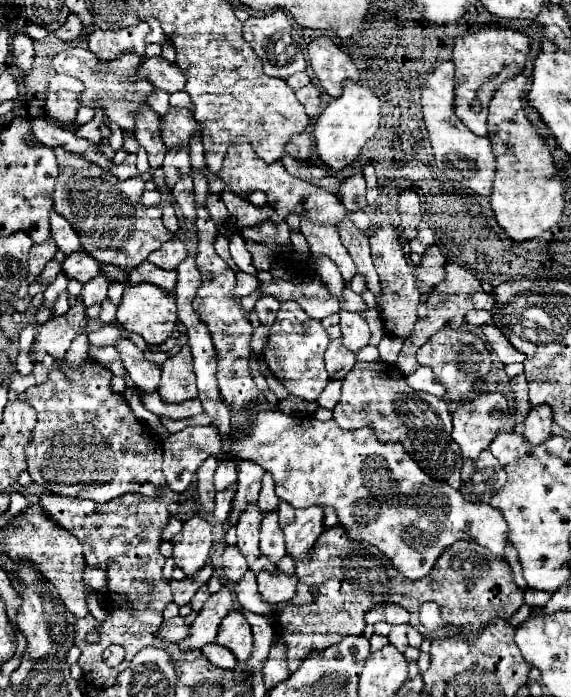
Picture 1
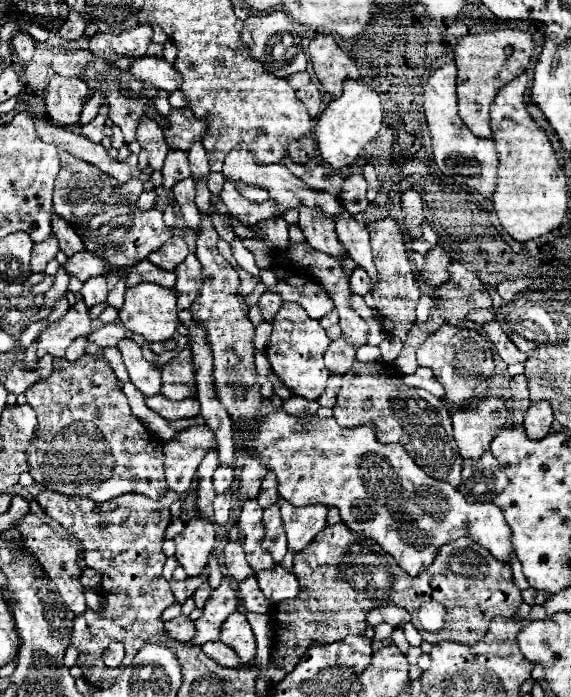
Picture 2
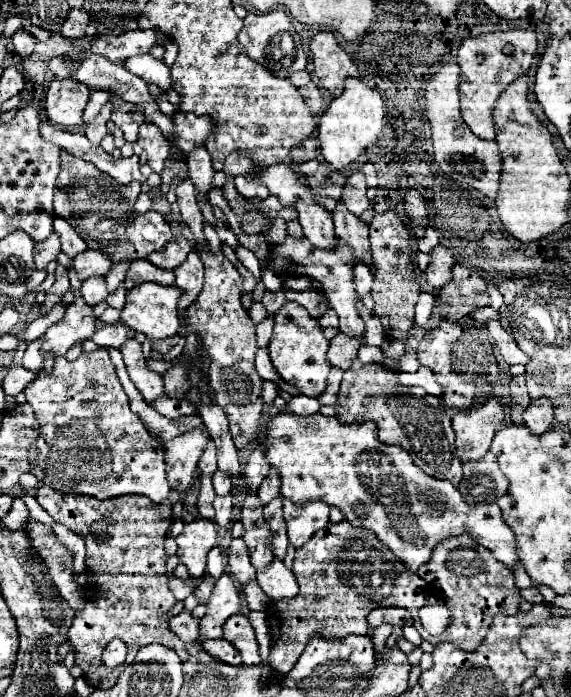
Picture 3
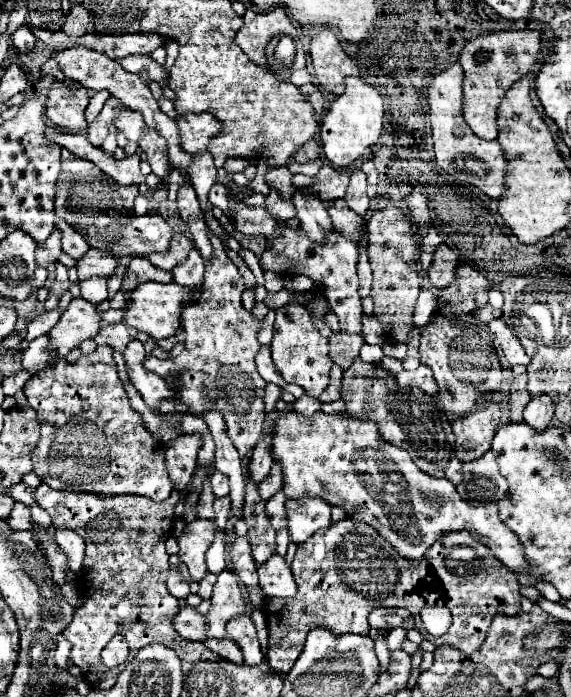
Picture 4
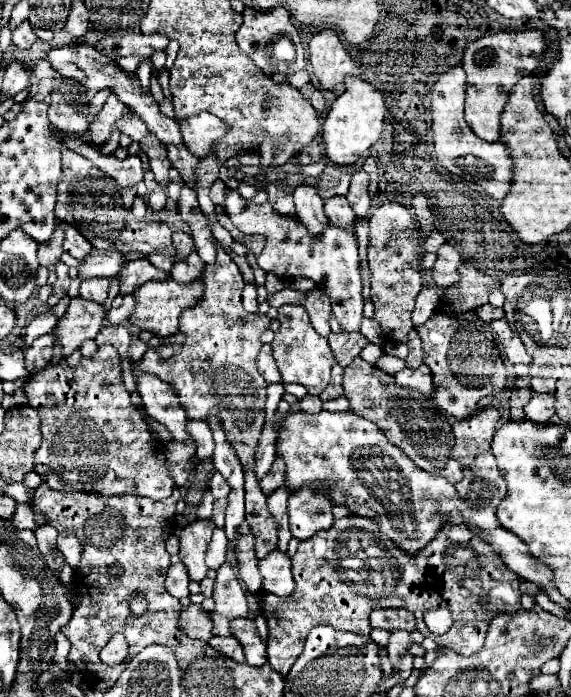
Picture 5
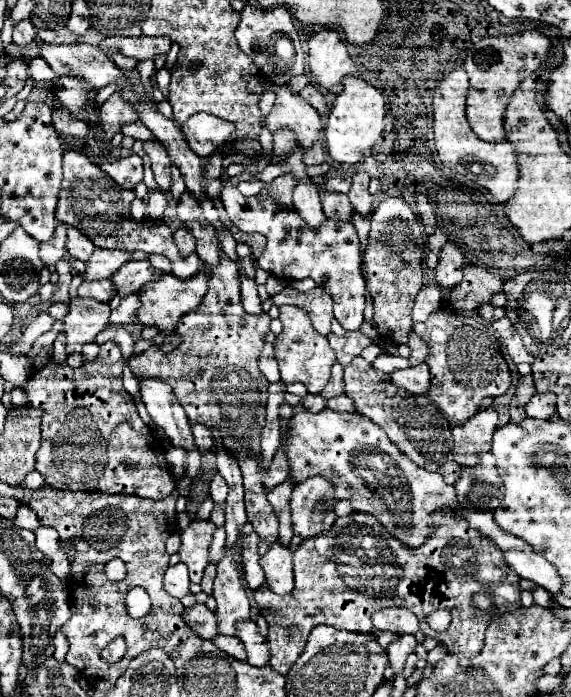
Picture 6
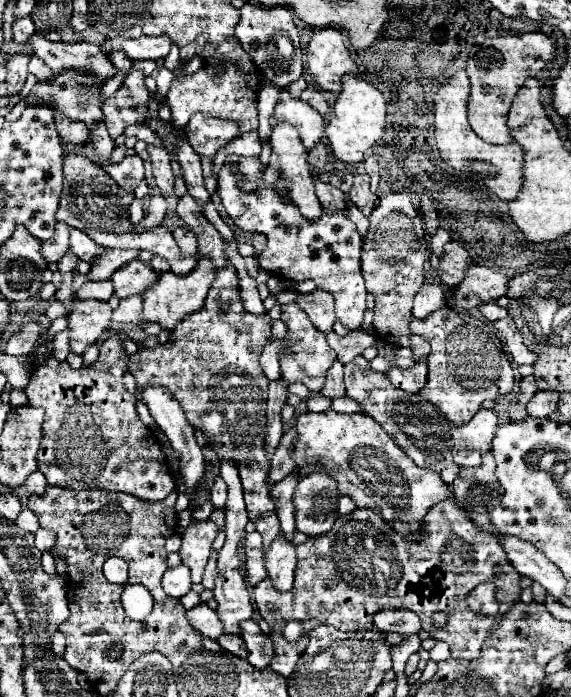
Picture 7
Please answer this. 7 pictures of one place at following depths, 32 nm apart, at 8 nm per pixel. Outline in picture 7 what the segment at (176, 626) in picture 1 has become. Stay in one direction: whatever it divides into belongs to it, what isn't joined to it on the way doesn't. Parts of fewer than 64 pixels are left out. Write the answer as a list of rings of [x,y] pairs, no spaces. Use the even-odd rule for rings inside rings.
[[[200,604],[192,610],[188,610],[188,620],[200,634],[204,634],[208,638],[216,640],[216,636],[224,634],[224,624],[220,624],[218,612],[212,610],[208,604]]]

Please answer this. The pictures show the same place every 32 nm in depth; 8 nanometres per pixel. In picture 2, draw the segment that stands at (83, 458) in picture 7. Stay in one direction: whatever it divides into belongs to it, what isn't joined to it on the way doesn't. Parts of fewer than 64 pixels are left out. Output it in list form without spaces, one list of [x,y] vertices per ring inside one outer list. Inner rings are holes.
[[[84,354],[76,362],[60,358],[56,372],[32,384],[24,396],[38,416],[36,442],[28,446],[30,474],[38,484],[66,496],[86,496],[96,502],[106,502],[128,492],[138,492],[152,500],[160,500],[166,494],[168,484],[164,478],[162,442],[154,440],[144,424],[130,412],[128,398],[118,386],[118,378],[104,356]]]

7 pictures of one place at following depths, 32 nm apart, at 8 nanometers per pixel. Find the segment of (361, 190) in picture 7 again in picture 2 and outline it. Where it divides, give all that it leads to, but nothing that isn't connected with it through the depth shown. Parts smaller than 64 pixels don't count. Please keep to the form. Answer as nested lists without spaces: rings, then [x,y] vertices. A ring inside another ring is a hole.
[[[352,174],[344,180],[342,188],[340,188],[340,202],[344,204],[344,208],[352,214],[356,212],[364,212],[368,208],[368,200],[366,200],[366,180],[364,174]]]

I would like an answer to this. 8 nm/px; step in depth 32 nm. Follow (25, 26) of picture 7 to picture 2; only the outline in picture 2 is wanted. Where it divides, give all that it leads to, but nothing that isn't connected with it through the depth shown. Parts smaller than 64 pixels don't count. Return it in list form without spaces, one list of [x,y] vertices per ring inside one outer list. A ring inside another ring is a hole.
[[[16,32],[14,38],[12,38],[12,50],[14,50],[14,54],[18,56],[16,62],[18,62],[18,64],[30,62],[32,56],[34,56],[34,46],[36,46],[36,40],[34,40],[30,34],[26,34],[26,32]]]

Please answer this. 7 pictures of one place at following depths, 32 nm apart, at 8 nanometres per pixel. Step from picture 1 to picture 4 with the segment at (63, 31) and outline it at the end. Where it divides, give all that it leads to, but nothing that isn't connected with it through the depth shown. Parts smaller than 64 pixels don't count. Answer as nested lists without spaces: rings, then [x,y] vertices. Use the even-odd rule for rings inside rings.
[[[72,4],[72,10],[70,10],[62,30],[70,36],[84,36],[86,28],[88,28],[88,22],[90,22],[88,10],[82,4]]]

